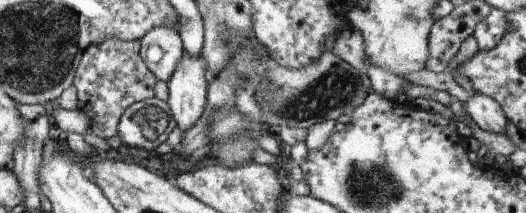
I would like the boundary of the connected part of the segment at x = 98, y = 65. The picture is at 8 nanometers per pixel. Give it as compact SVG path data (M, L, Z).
M110 38L101 44L89 45L83 52L73 84L77 89L79 108L87 115L90 129L102 139L106 140L118 133L119 121L128 107L155 95L155 83L158 78L143 60L140 48L140 40L124 41Z

